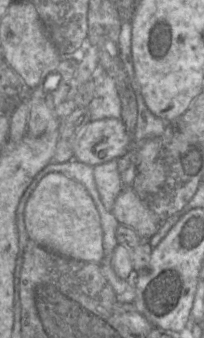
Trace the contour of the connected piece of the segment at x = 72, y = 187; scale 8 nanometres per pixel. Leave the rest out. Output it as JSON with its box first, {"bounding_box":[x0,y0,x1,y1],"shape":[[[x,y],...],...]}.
{"bounding_box":[24,172,104,263],"shape":[[[59,172],[46,174],[30,194],[24,210],[28,238],[61,256],[99,263],[104,257],[99,212],[86,188]]]}

